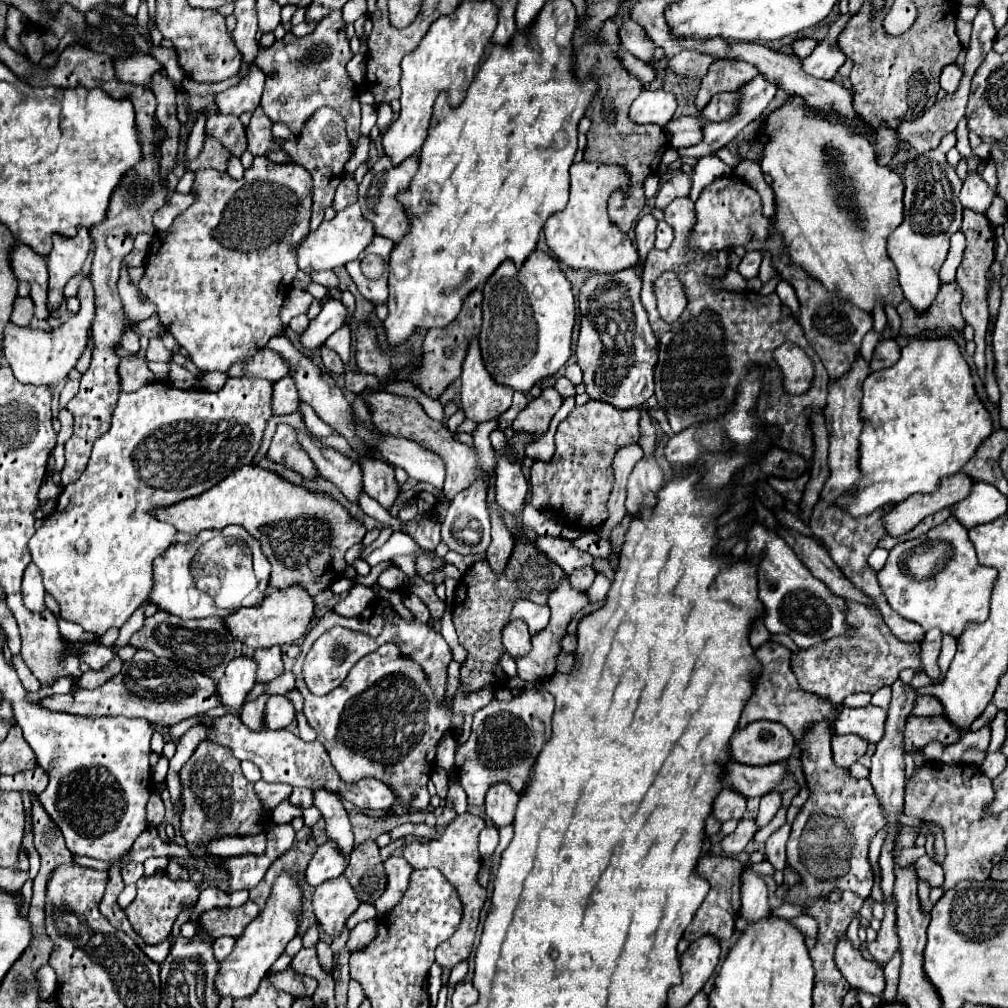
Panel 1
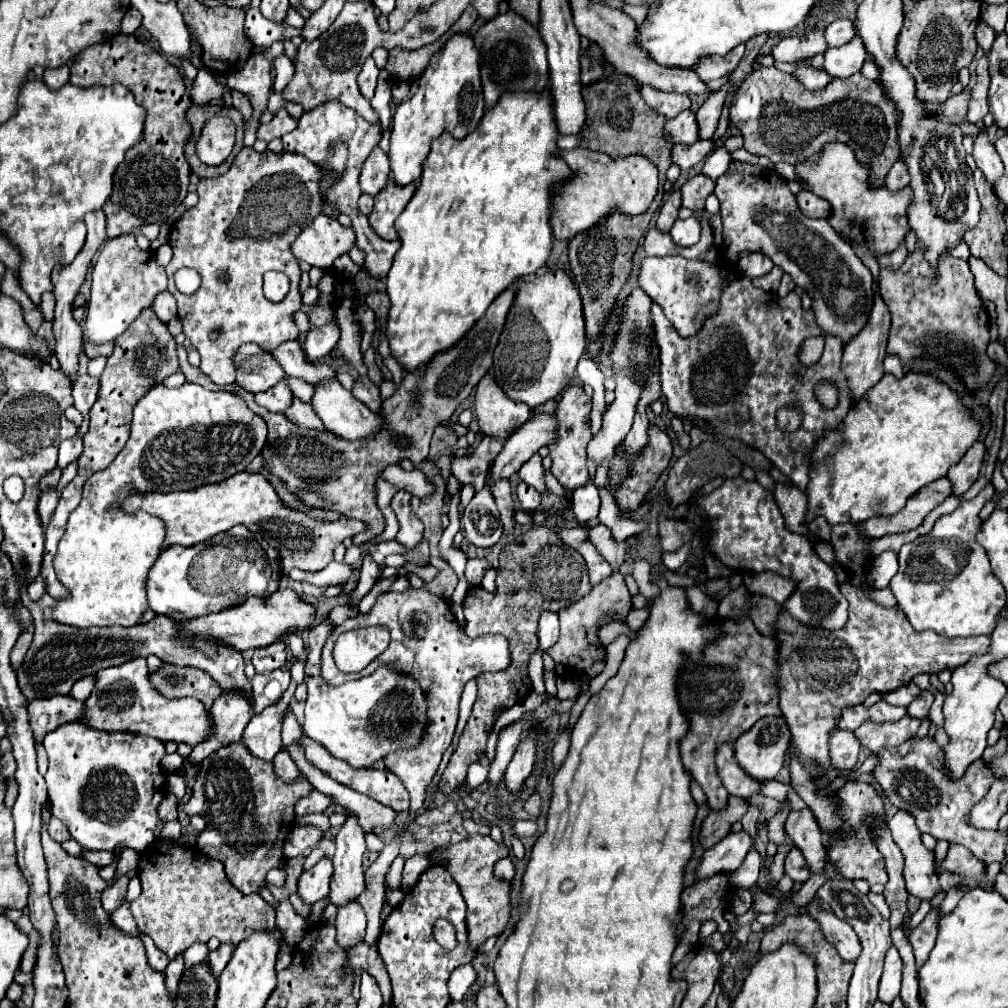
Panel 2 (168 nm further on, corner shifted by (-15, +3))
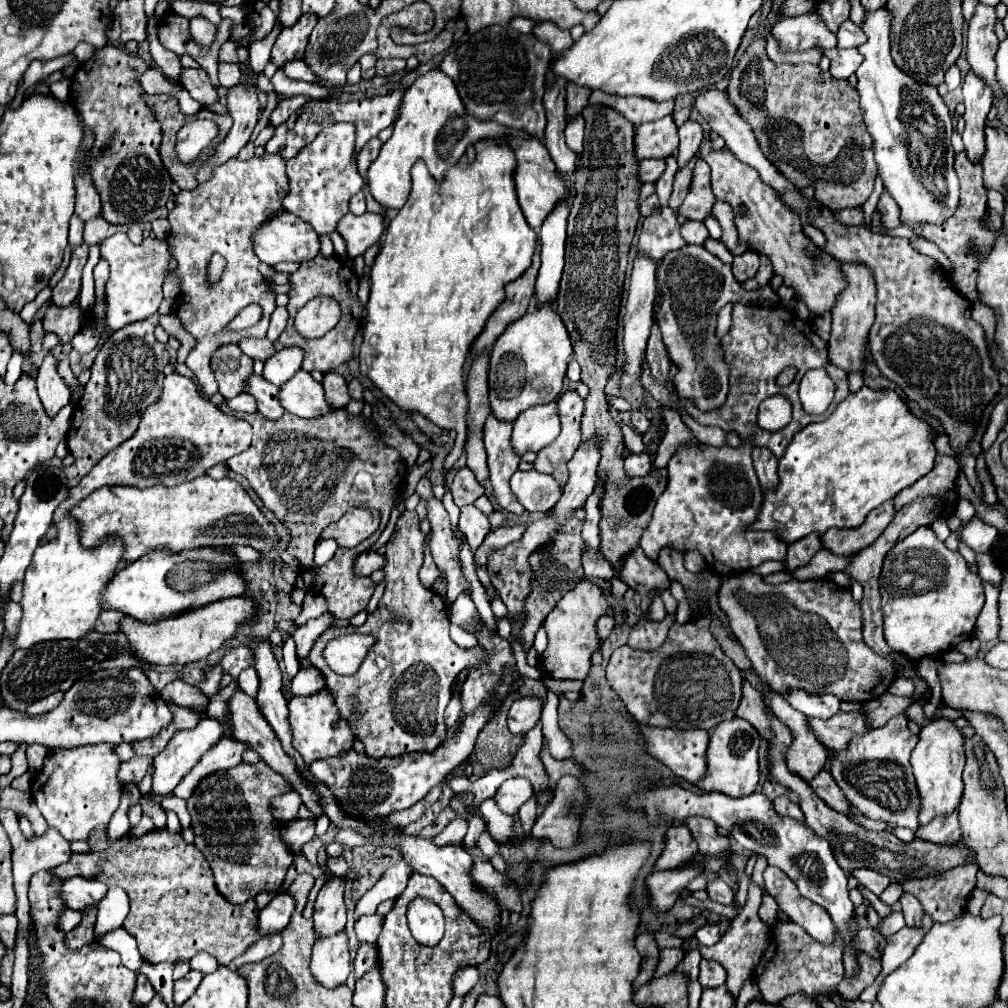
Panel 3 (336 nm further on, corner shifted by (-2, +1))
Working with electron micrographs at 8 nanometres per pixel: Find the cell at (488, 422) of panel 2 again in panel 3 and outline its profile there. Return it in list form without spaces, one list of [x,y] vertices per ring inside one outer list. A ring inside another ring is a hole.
[[[491,414],[485,424],[485,448],[487,448],[487,466],[489,466],[489,480],[495,490],[495,498],[505,512],[523,514],[525,508],[511,492],[509,480],[517,472],[517,464],[521,456],[511,446],[511,432],[513,426],[501,420],[495,420]]]

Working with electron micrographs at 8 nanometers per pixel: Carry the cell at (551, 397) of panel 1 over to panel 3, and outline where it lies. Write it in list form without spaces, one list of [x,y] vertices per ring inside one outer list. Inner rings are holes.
[[[567,390],[557,398],[557,406],[561,416],[561,434],[537,454],[533,466],[537,472],[553,476],[563,486],[569,476],[567,462],[581,444],[581,416],[585,412],[585,404],[575,390]]]

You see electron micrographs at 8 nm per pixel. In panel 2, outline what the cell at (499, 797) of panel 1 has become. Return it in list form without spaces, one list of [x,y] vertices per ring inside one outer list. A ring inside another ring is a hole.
[[[524,742],[524,746],[516,750],[512,762],[508,764],[506,776],[504,776],[508,792],[512,792],[514,796],[522,792],[524,780],[530,776],[534,764],[536,764],[536,746],[532,746],[532,742]]]

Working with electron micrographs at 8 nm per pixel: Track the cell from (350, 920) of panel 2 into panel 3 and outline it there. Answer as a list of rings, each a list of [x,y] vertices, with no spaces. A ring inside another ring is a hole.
[[[347,932],[329,936],[329,940],[317,940],[311,956],[311,974],[315,982],[325,988],[337,988],[345,984],[351,972],[351,958],[347,948]]]

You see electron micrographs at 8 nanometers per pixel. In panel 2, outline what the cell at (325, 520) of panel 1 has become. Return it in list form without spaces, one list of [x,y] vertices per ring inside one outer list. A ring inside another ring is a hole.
[[[240,472],[224,482],[212,486],[200,486],[188,492],[170,492],[170,494],[132,494],[124,502],[124,512],[146,510],[152,516],[158,516],[166,522],[164,546],[194,546],[206,542],[218,532],[226,532],[236,524],[246,524],[250,530],[260,532],[270,546],[280,550],[282,574],[288,576],[292,568],[300,570],[322,570],[334,560],[334,548],[346,538],[364,532],[364,522],[352,518],[340,518],[334,522],[324,522],[308,516],[306,512],[288,508],[276,494],[274,486],[262,474]]]

